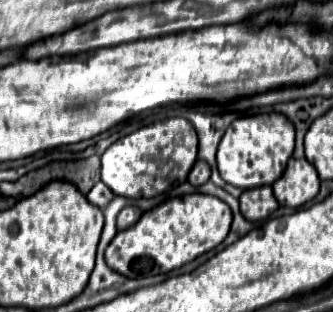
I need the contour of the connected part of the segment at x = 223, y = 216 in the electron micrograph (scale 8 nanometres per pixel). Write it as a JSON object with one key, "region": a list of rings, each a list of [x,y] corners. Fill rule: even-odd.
{"region":[[[204,193],[174,197],[146,211],[138,225],[120,231],[106,249],[106,263],[110,269],[130,279],[162,275],[194,261],[202,253],[220,245],[230,231],[230,223],[232,211],[218,197]]]}

